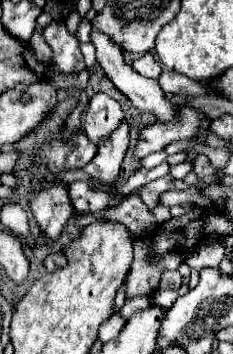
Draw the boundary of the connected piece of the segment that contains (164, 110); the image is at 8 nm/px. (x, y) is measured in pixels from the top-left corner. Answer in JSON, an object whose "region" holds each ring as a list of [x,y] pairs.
{"region":[[[93,28],[93,30],[91,30],[91,44],[93,44],[95,50],[97,50],[97,62],[99,62],[99,66],[103,68],[103,72],[107,74],[107,78],[133,102],[135,108],[139,108],[141,112],[151,112],[157,120],[167,120],[167,118],[171,120],[171,116],[175,116],[173,104],[171,104],[169,100],[165,100],[165,96],[163,96],[159,84],[157,84],[155,80],[149,80],[149,78],[141,76],[139,72],[135,72],[135,70],[125,62],[123,50],[119,50],[119,46],[115,46],[113,40],[111,40],[107,34],[103,34],[101,30]]]}

